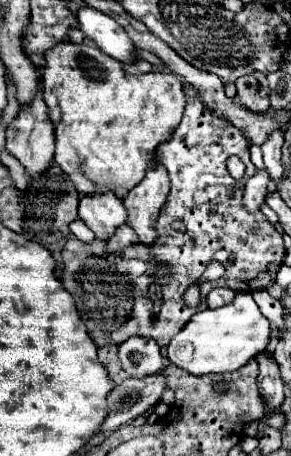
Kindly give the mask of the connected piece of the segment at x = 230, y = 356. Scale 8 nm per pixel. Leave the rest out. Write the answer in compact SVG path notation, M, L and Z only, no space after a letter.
M237 293L233 303L205 309L191 317L191 321L173 337L167 347L167 359L191 375L229 373L241 369L249 359L255 359L267 349L271 339L271 325L261 315L251 293Z

